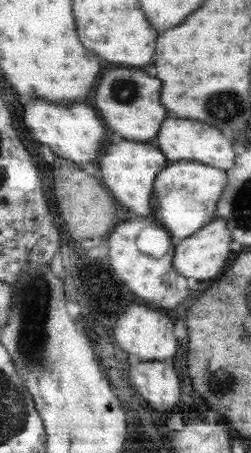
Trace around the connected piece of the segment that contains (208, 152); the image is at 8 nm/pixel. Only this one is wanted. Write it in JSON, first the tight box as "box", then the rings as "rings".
{"box":[155,118,234,170],"rings":[[[166,118],[161,130],[155,136],[157,146],[165,153],[170,162],[176,160],[194,160],[200,164],[213,165],[214,168],[228,170],[234,166],[234,150],[232,142],[224,138],[219,128],[212,128],[198,120],[182,120],[182,118]]]}

